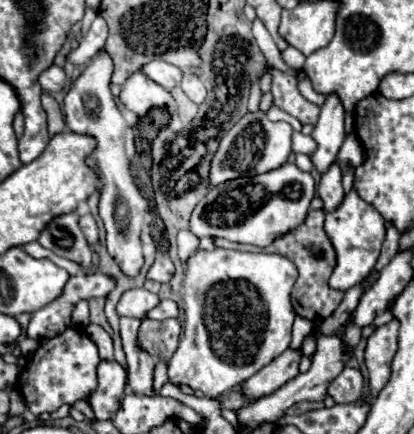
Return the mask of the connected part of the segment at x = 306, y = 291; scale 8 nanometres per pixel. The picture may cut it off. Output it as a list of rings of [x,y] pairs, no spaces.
[[[312,209],[306,217],[306,221],[292,233],[288,233],[284,239],[278,239],[274,241],[270,247],[254,247],[254,245],[242,245],[242,243],[232,243],[228,239],[214,239],[214,243],[218,247],[224,247],[224,249],[240,249],[240,251],[254,251],[254,253],[278,253],[278,255],[284,255],[288,257],[296,269],[298,269],[298,279],[296,279],[296,285],[292,289],[292,307],[296,311],[296,315],[304,317],[304,319],[310,319],[312,323],[316,321],[322,321],[326,319],[342,301],[344,293],[336,291],[336,289],[330,289],[328,287],[328,279],[332,275],[332,265],[336,261],[336,255],[334,255],[334,247],[328,239],[328,235],[324,233],[324,211],[322,209]]]

